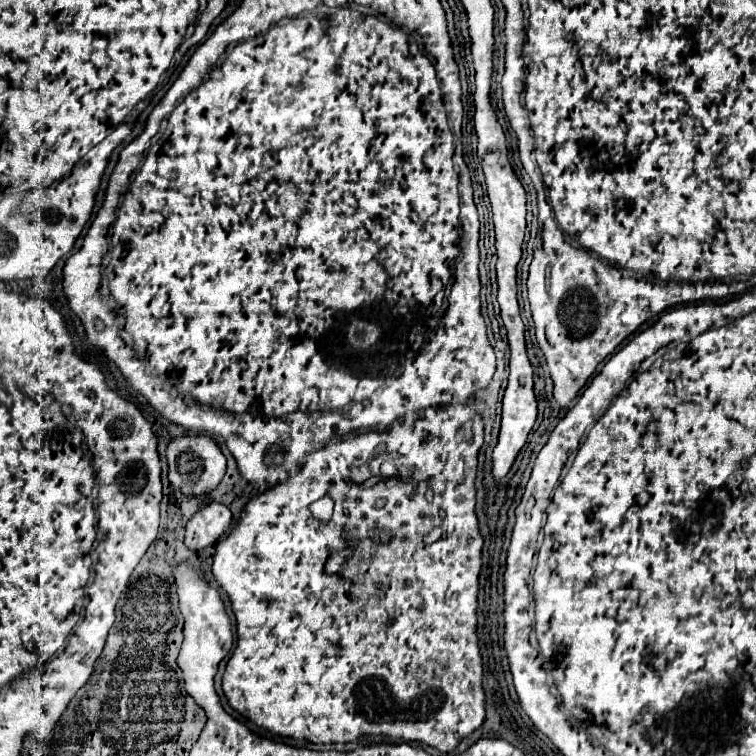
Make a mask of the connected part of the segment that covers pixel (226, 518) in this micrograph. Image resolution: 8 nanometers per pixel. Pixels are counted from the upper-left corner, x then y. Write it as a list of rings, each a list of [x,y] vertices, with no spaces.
[[[208,504],[200,508],[186,524],[186,546],[194,552],[212,546],[230,526],[232,514],[222,504]]]

